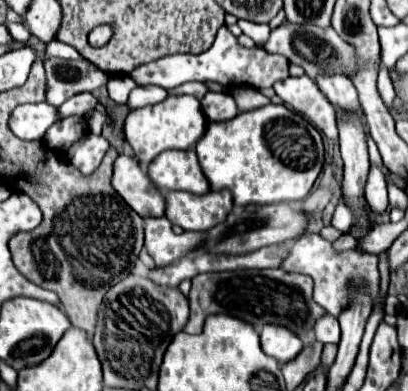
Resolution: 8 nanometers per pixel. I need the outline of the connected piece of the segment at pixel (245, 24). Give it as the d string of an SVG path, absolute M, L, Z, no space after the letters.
M237 21L237 25L241 27L241 31L247 35L247 37L251 37L253 41L255 41L255 45L263 45L263 41L265 39L269 39L269 25L253 25L253 23L249 23L249 21Z

